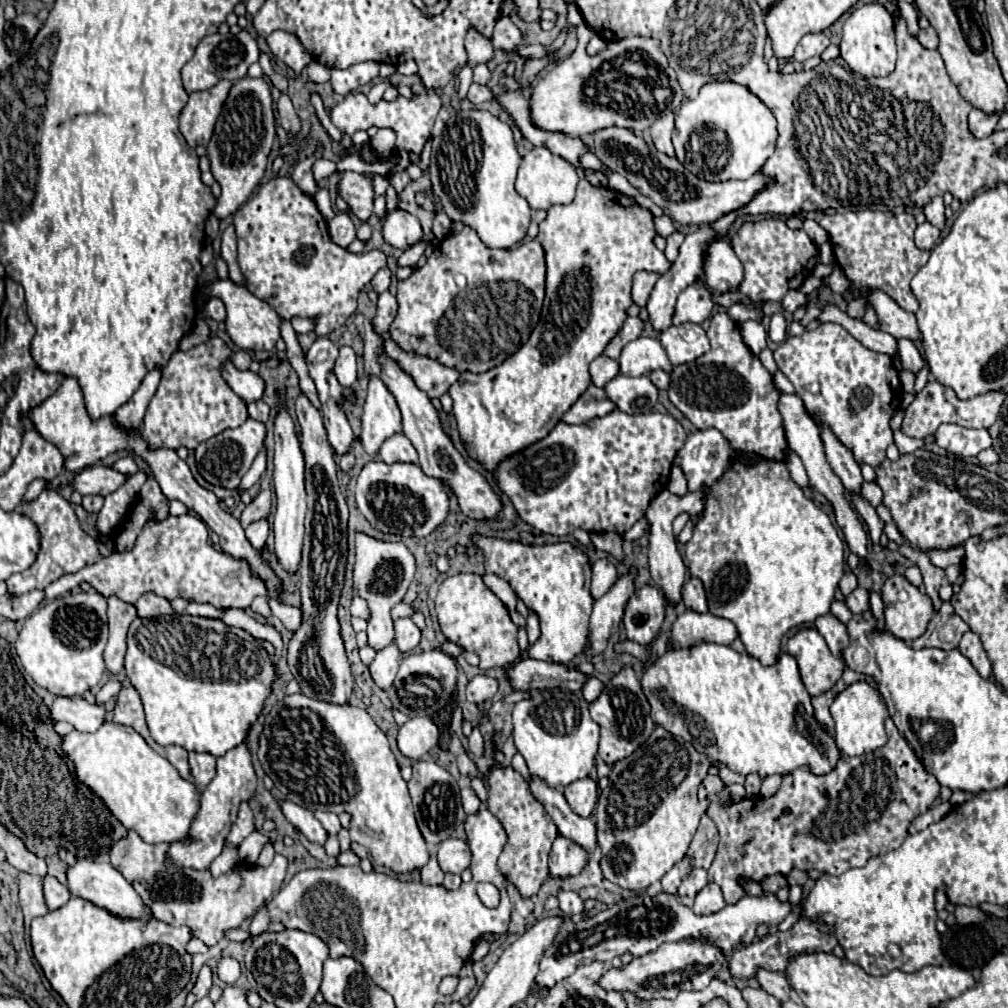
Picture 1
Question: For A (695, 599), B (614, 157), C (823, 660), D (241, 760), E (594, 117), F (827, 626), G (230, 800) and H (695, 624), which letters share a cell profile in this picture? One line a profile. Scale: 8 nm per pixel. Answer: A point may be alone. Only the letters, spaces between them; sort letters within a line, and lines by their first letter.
A
B
C
D G
E
F
H

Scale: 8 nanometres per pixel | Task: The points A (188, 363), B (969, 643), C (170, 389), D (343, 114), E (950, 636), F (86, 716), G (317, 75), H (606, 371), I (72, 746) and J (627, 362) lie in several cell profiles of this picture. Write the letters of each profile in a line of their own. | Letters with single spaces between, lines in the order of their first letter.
A C
B
D
E
F
G
H
I
J

